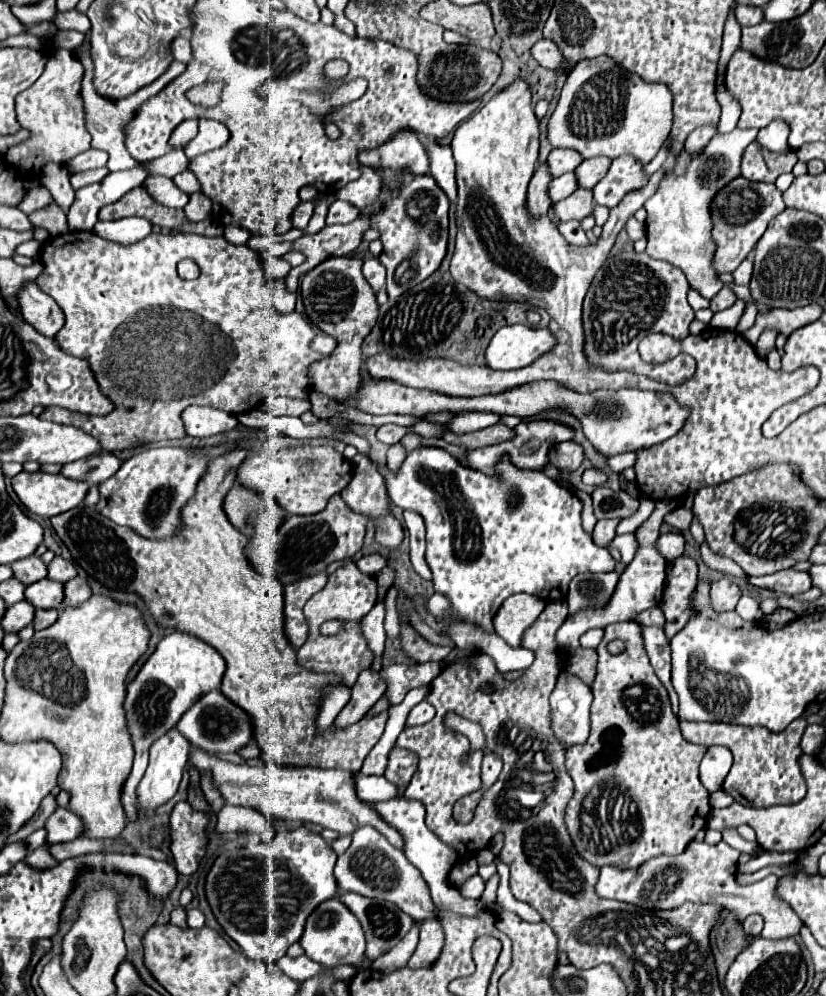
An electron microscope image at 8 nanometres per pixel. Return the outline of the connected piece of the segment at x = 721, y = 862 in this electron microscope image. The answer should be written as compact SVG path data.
M693 840L685 852L677 856L657 856L643 862L637 868L619 868L619 866L603 866L597 882L597 894L603 898L615 898L621 902L629 902L649 910L669 910L677 908L683 902L699 902L699 904L721 904L725 910L737 914L737 922L741 924L749 914L758 912L764 919L763 938L781 940L789 936L797 936L803 922L799 916L775 892L778 877L774 874L755 882L741 886L735 882L739 851L733 850L725 842L709 846L707 842Z

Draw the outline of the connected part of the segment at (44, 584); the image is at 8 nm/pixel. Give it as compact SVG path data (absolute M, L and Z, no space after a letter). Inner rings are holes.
M49 578L29 584L25 590L25 600L31 602L35 608L59 608L63 598L63 584Z

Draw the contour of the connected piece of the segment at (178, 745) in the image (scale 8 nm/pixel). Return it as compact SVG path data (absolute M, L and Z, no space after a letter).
M171 728L159 740L153 742L149 752L151 752L149 768L147 768L147 772L145 772L145 776L143 776L141 784L139 784L139 790L137 790L137 812L139 812L139 818L143 818L147 810L161 806L169 798L175 796L175 792L179 788L179 782L181 782L181 776L183 776L183 770L185 770L187 760L189 760L189 742L177 728Z

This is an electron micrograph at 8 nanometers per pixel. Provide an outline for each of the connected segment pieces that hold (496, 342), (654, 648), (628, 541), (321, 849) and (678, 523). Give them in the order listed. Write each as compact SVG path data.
M523 324L505 326L493 336L485 352L487 366L493 370L523 368L551 352L555 344L557 338L549 332L549 328L531 328Z
M645 626L643 628L643 638L645 638L645 648L651 660L651 666L655 670L655 674L659 676L659 680L663 682L663 686L669 692L671 698L671 706L673 712L677 712L677 692L671 686L671 650L669 650L669 640L663 632L663 628L659 626Z
M635 534L617 536L611 546L615 546L621 552L621 564L627 566L631 562L631 558L635 556Z
M299 826L289 832L279 830L269 844L249 842L245 848L225 850L207 874L207 900L211 904L213 914L217 916L217 922L241 946L245 956L273 966L281 956L285 956L287 948L303 936L303 928L309 914L321 902L339 896L337 880L333 876L335 862L337 854L331 850L331 846L319 834L309 832L307 826Z
M679 506L677 510L671 510L671 512L665 516L665 524L669 524L669 526L673 526L673 528L677 528L677 530L683 532L683 530L689 528L691 518L693 518L691 510L685 508L685 506Z

